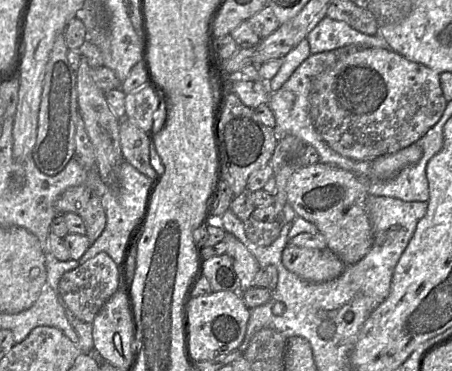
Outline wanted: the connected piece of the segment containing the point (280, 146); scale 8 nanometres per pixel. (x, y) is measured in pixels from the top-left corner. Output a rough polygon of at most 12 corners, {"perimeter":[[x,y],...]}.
{"perimeter":[[293,135],[277,142],[270,159],[276,179],[277,220],[287,184],[302,166],[306,144]]}

